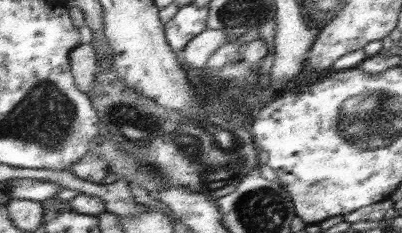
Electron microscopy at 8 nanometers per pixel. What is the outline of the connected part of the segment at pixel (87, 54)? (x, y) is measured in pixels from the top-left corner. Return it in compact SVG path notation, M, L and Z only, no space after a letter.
M90 44L79 45L70 53L70 65L73 67L74 80L83 93L93 88L93 80L98 70L96 52Z

